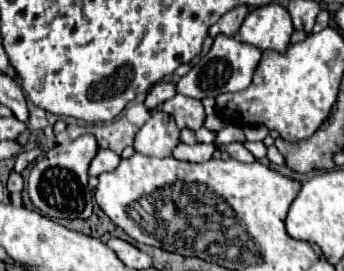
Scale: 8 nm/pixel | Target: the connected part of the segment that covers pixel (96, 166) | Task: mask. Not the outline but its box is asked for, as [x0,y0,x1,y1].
[89,149,121,177]

